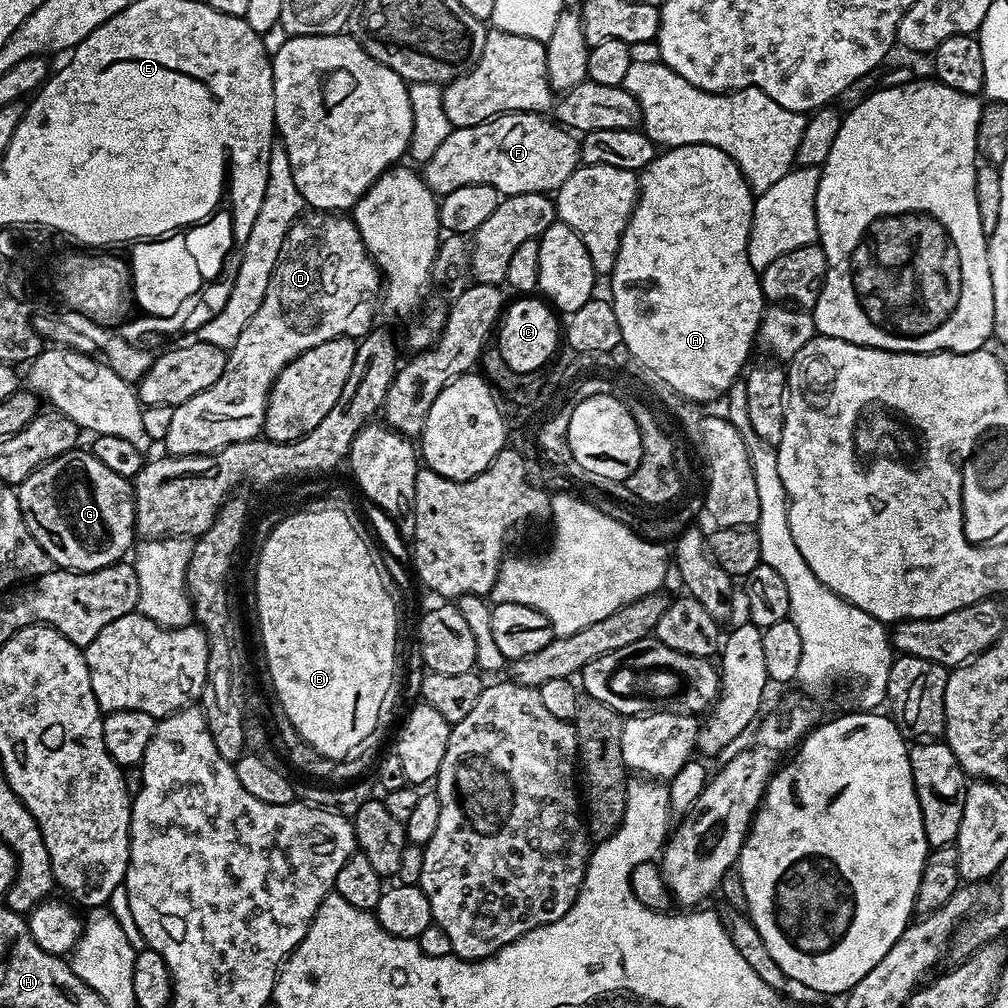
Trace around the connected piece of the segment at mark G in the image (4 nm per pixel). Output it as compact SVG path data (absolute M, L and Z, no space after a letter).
M73 450L53 460L47 460L18 485L16 497L22 510L22 518L34 534L38 546L46 550L53 565L60 570L93 572L111 564L121 563L129 555L137 539L135 526L135 494L133 481L114 474L110 466L102 466L90 450Z

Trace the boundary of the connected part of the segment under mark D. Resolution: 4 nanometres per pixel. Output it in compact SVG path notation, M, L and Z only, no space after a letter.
M305 211L299 220L292 223L290 230L286 234L286 242L282 242L282 251L278 253L278 262L274 262L274 274L270 274L270 286L266 286L266 298L262 298L262 306L258 306L254 318L250 318L250 322L246 322L246 330L242 330L242 334L238 334L238 342L234 342L234 346L228 352L226 370L222 370L222 378L218 378L218 382L214 382L214 386L194 394L194 398L190 398L186 402L173 407L172 417L170 418L170 430L166 430L166 438L162 441L162 448L165 448L163 451L170 456L206 455L209 452L222 450L223 447L230 446L231 443L257 439L261 435L264 426L264 411L268 405L268 392L272 388L272 383L278 378L280 371L294 358L298 358L298 354L302 354L322 342L333 340L339 336L350 336L353 338L367 336L374 328L372 319L376 316L378 297L381 292L382 273L366 250L366 246L358 234L356 224L352 221L351 215L338 212Z

